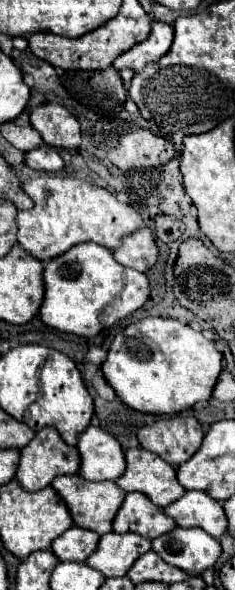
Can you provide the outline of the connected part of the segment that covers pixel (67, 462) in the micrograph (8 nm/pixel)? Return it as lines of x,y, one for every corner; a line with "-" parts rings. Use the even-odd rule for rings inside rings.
47,426
41,428
35,438
21,450
21,462
19,462
19,470
17,470
17,480
19,484
29,490
43,490
47,488
55,476
63,476
63,474
77,474
79,472
79,452
77,448
69,446
55,428

